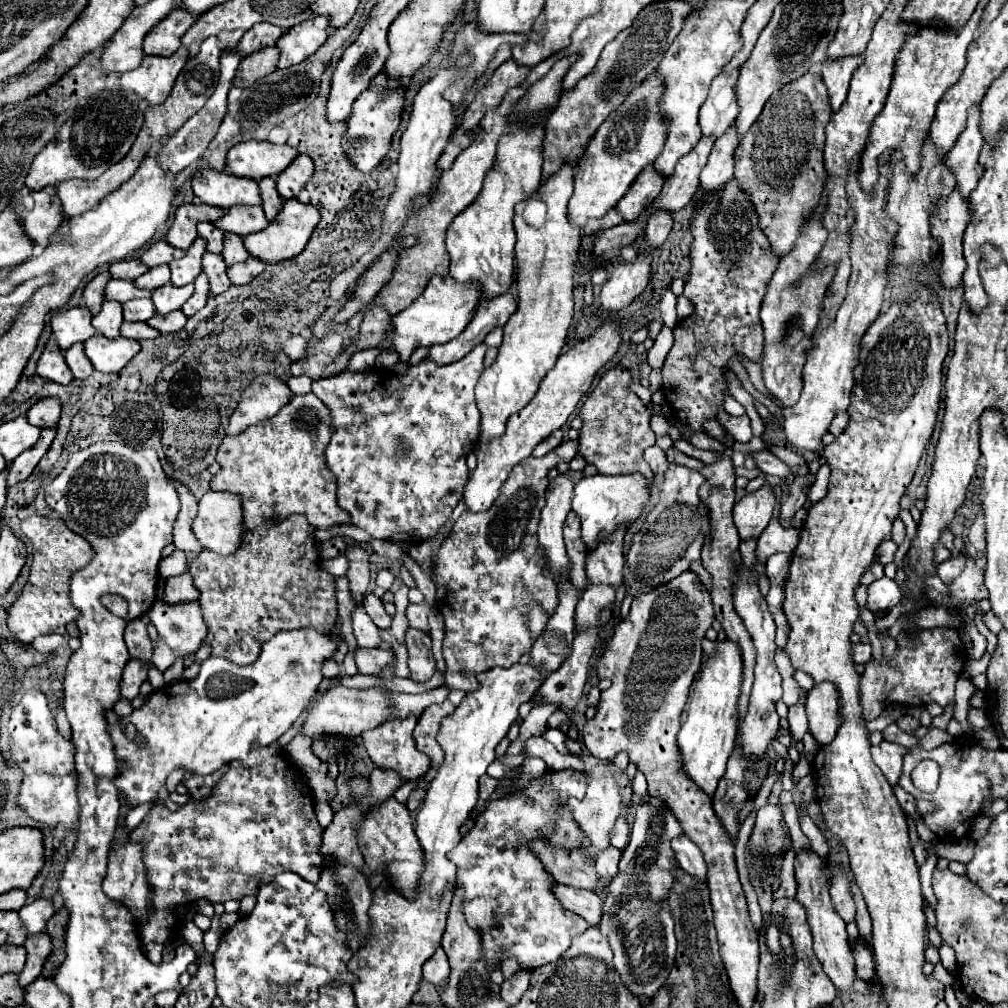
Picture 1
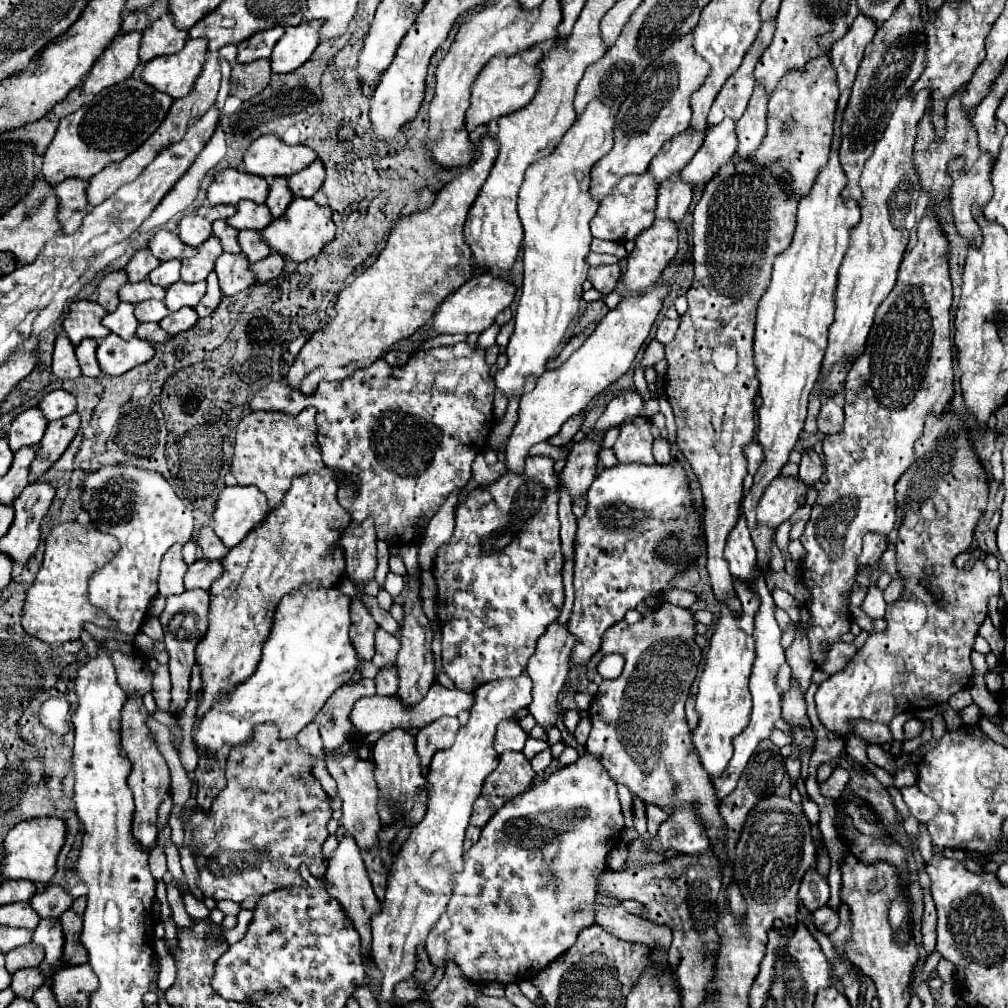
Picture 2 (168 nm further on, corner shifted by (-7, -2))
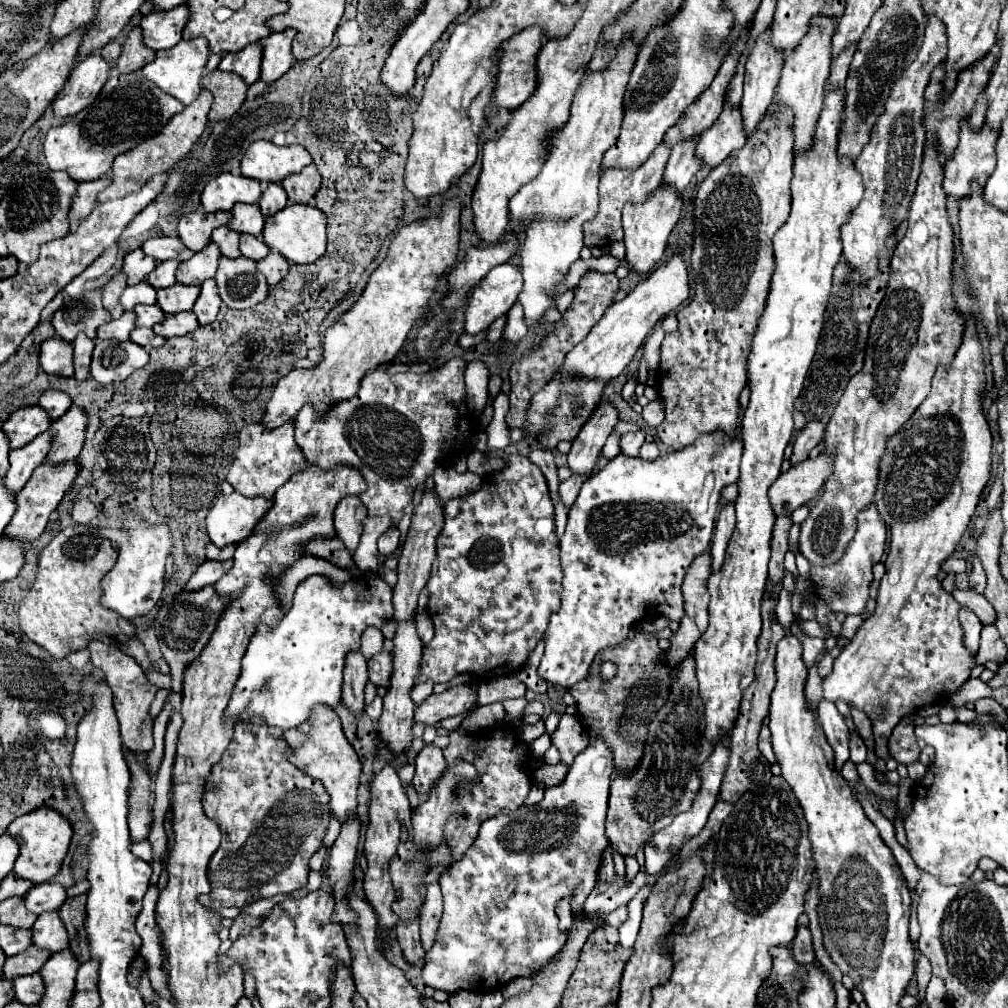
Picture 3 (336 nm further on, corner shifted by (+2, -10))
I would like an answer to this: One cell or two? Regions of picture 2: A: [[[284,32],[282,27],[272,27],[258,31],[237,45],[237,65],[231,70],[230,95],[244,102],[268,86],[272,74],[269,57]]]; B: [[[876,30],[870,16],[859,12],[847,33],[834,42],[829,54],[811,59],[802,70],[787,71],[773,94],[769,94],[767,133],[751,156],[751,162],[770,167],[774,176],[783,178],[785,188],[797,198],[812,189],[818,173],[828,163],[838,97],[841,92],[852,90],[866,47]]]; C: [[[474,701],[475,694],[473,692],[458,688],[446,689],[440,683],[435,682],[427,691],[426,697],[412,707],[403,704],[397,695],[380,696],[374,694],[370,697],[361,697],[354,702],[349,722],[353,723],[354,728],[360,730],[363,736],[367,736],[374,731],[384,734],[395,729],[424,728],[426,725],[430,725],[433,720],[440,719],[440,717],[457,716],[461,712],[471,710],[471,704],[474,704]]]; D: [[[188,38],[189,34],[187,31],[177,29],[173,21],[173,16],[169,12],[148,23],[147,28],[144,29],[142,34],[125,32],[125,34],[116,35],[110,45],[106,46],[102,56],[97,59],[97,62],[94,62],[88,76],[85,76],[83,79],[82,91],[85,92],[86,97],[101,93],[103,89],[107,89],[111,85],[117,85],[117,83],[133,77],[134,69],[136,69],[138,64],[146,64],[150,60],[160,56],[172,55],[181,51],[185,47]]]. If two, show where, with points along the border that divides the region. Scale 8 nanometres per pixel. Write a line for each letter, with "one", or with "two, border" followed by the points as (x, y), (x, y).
A: two, border (268, 59), (260, 58), (247, 63), (237, 63)
B: two, border (829, 54), (830, 64), (834, 69), (836, 83), (840, 92)
C: one
D: two, border (141, 34), (138, 50), (140, 63)

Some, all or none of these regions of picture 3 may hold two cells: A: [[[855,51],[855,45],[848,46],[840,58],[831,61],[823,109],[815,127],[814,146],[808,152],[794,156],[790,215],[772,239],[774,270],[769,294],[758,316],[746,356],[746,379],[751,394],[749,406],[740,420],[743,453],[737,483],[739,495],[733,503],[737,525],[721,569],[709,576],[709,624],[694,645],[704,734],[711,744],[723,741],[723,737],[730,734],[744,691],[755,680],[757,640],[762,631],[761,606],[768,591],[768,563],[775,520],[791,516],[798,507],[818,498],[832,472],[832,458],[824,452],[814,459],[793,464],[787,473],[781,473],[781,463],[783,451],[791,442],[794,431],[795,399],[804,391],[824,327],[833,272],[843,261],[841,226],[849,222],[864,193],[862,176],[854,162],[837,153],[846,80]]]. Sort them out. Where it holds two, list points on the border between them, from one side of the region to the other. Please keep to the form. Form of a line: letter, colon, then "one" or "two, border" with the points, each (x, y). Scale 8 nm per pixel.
A: two, border (780, 472), (768, 487), (766, 493), (769, 505), (776, 517)

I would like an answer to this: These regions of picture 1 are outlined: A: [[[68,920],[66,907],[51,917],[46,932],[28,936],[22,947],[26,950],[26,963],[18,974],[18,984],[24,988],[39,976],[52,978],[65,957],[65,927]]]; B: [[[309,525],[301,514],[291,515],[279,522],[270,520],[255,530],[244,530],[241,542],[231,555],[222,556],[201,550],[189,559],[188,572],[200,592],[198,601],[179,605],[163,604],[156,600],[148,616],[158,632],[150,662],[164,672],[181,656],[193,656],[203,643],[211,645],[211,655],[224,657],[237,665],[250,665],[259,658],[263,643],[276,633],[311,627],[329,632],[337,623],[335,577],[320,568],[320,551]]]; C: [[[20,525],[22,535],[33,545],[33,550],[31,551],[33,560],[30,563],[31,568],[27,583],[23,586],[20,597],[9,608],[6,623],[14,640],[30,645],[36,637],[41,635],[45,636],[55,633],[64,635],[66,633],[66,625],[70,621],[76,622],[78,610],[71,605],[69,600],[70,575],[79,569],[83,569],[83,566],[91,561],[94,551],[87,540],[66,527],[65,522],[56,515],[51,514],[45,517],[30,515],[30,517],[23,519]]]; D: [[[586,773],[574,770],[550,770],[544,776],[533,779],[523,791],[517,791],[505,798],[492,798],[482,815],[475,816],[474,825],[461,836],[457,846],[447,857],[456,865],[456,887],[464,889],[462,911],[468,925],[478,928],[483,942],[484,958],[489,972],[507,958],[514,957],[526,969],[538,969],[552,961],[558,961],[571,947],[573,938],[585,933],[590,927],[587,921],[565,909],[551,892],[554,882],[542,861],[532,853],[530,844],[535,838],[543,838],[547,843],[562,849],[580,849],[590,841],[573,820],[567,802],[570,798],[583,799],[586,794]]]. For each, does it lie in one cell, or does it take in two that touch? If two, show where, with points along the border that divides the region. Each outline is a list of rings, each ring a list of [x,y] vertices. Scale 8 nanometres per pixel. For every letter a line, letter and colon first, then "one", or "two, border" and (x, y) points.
A: two, border (46, 931), (50, 938), (51, 951), (41, 967), (40, 975)
B: two, border (198, 601), (199, 610), (206, 627), (204, 642)
C: one
D: one

